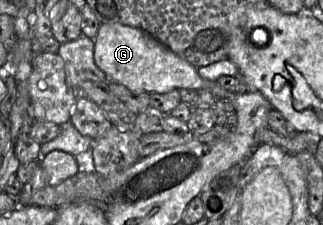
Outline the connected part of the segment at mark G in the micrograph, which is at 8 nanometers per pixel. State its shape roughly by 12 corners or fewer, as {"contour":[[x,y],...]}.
{"contour":[[101,24],[111,81],[164,94],[218,84],[141,29]]}

